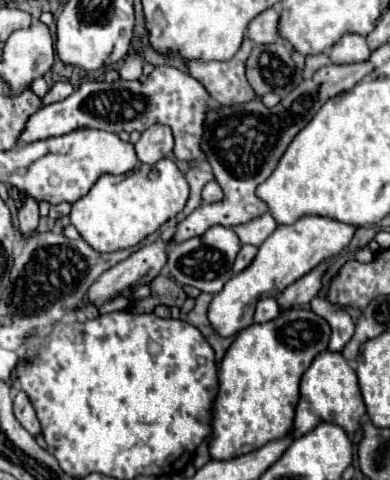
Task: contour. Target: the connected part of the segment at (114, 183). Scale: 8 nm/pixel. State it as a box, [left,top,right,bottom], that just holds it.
[70,159,188,253]

